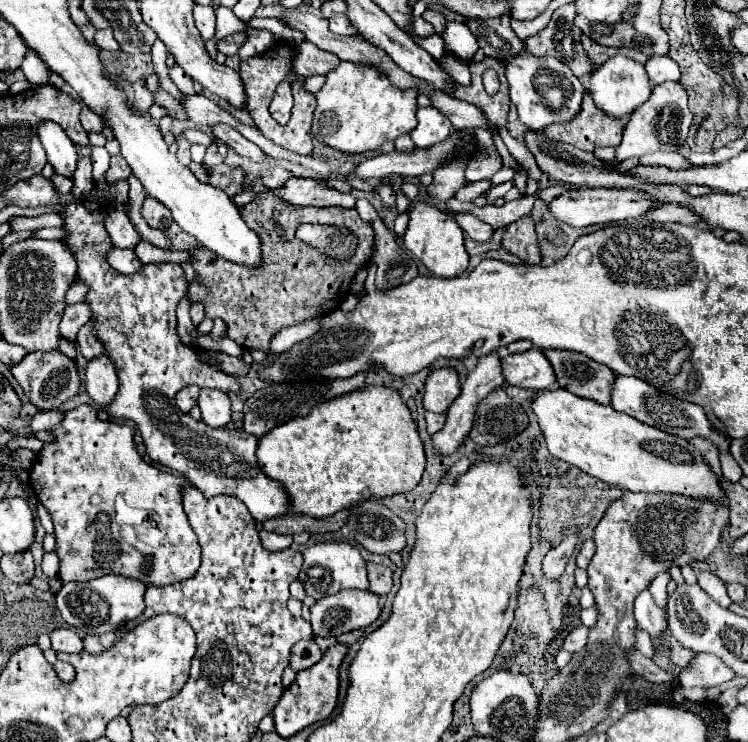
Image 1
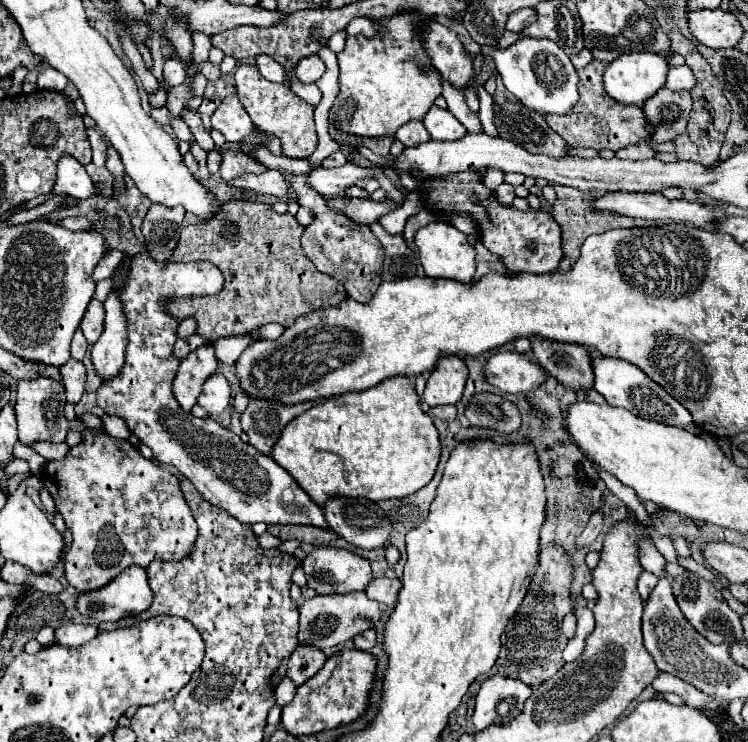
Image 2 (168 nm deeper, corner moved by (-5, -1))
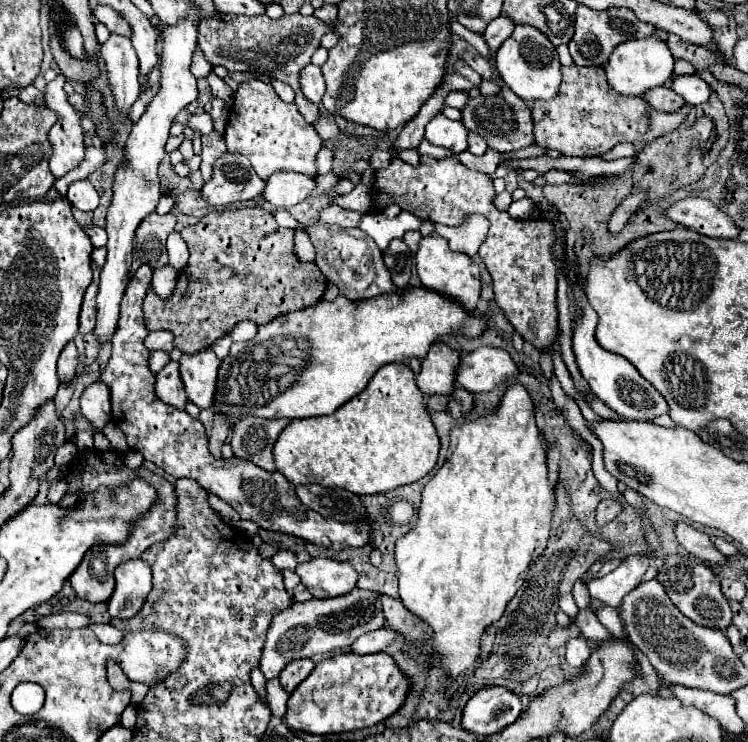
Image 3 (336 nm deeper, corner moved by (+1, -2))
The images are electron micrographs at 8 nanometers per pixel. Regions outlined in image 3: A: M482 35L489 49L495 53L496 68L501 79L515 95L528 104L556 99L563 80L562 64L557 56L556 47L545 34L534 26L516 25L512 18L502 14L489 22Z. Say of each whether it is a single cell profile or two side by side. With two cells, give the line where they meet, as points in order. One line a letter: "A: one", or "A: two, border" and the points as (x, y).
A: two, border (516, 25), (505, 39), (495, 53)

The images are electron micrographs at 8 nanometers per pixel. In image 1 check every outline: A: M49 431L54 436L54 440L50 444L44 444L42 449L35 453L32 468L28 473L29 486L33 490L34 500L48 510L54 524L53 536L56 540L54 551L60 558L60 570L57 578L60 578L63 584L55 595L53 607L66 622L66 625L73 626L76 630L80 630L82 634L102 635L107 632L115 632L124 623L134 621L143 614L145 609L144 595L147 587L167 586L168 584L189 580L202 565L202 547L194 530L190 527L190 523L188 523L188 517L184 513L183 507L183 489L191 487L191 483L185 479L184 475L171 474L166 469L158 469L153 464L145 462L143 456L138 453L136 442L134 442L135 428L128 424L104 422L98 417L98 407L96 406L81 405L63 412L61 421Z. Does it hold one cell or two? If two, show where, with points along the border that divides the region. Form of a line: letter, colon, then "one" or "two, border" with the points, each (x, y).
A: two, border (63, 583), (72, 580), (86, 581), (100, 575), (114, 573), (138, 579), (147, 586)

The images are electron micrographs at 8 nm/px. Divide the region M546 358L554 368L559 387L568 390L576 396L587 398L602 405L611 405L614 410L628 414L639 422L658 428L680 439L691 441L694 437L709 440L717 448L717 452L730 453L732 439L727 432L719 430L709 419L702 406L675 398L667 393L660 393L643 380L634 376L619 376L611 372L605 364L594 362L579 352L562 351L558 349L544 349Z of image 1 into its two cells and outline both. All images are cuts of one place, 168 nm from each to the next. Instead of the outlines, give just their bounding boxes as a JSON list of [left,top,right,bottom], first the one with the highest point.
[[544,349,617,405],[611,376,732,454]]

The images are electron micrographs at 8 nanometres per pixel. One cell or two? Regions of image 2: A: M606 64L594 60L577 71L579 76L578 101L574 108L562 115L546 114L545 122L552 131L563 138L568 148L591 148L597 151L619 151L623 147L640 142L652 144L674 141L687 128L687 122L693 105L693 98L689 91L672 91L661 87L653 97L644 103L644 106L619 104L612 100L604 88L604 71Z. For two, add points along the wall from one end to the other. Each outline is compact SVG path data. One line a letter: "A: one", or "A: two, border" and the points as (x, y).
A: two, border (642, 107), (647, 123), (652, 129), (651, 135), (648, 138), (649, 141)

